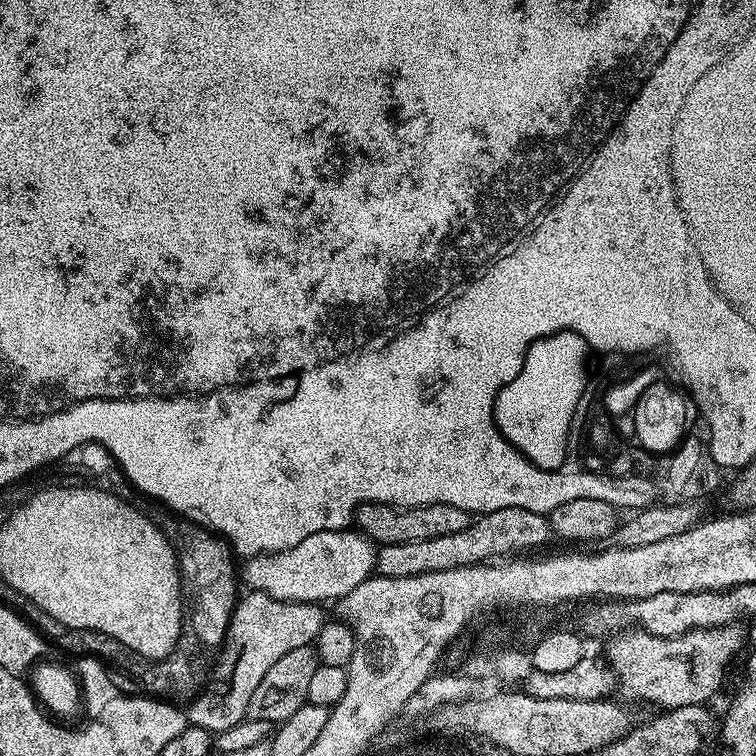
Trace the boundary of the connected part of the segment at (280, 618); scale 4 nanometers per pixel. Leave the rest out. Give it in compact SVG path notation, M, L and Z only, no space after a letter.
M249 591L248 596L241 595L236 601L236 609L232 611L232 621L228 624L228 634L224 637L220 655L220 688L205 687L195 700L187 705L188 723L193 728L201 728L213 734L230 730L230 726L238 726L248 715L250 698L254 689L262 683L262 677L278 662L278 658L290 654L290 650L307 648L315 641L316 636L326 623L323 607L320 604L299 604L296 600L276 600L265 592Z

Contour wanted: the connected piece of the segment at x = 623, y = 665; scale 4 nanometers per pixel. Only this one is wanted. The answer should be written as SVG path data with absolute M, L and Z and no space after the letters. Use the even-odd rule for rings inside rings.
M739 623L724 624L720 628L695 628L683 636L667 640L661 636L651 636L639 630L621 630L607 641L606 663L618 678L618 688L623 699L637 700L640 704L653 704L656 710L681 708L691 704L704 704L715 694L723 680L724 667L736 656L736 651L744 644L744 632ZM675 656L688 660L692 667L692 684L696 688L679 688L672 684L672 668L668 663Z

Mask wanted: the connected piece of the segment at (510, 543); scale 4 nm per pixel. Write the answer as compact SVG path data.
M510 506L506 510L494 510L477 515L471 523L458 534L434 537L426 541L411 540L401 544L382 544L376 549L375 571L390 578L410 578L442 570L470 568L474 564L508 558L513 554L524 554L527 548L538 548L553 539L549 517L543 512L522 510Z

